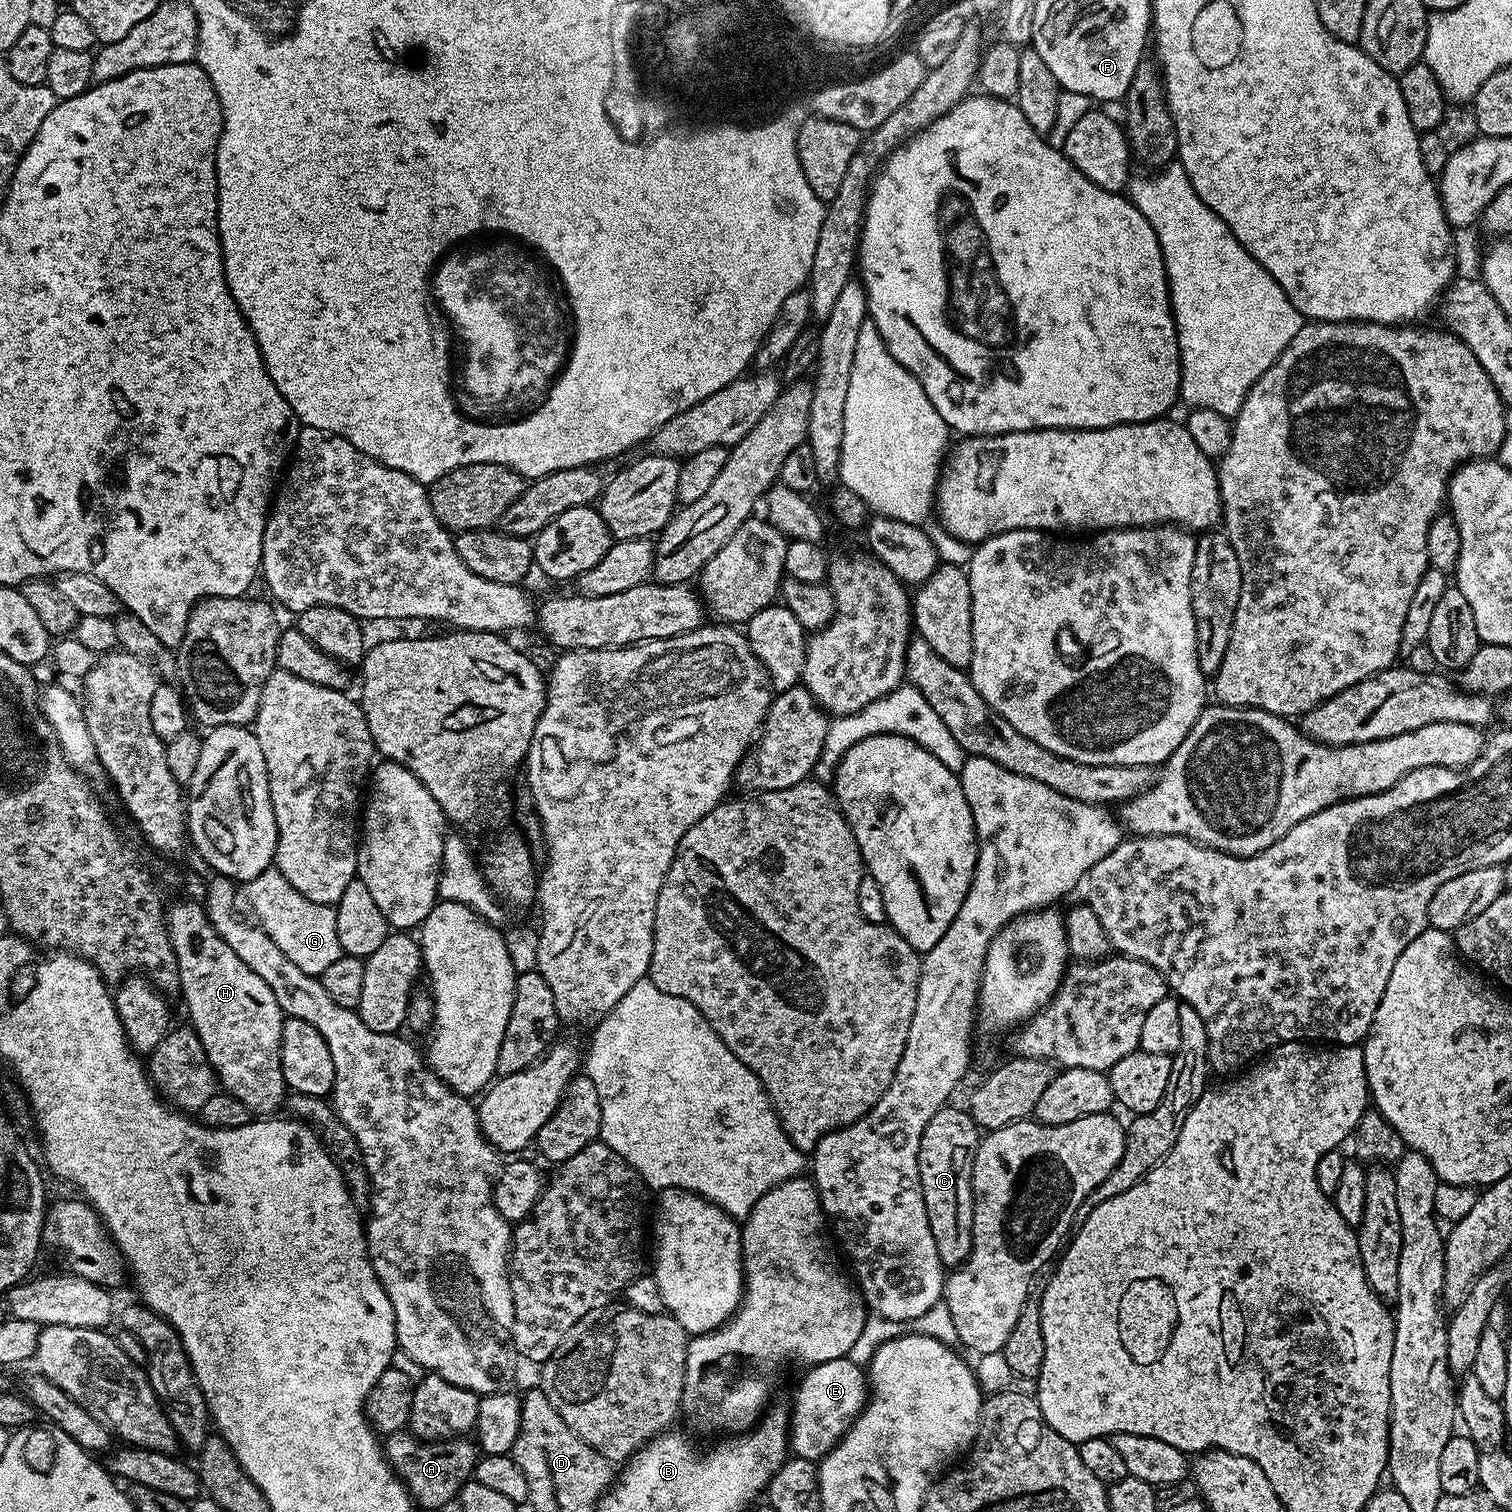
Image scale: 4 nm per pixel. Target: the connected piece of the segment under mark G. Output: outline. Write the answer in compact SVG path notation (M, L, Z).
M270 867L258 878L247 881L248 904L252 907L255 923L263 928L269 938L298 966L298 970L306 970L306 974L317 978L323 977L326 966L338 962L341 956L340 943L338 942L338 926L336 925L336 909L331 904L310 902L276 867Z

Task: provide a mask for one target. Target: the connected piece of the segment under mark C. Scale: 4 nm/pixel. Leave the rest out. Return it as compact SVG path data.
M952 1107L940 1108L938 1114L926 1122L926 1130L922 1130L918 1146L918 1174L922 1182L922 1198L926 1202L926 1218L930 1222L930 1234L934 1234L934 1246L938 1246L938 1258L948 1270L960 1267L972 1249L972 1158L982 1139L981 1129L976 1127L972 1115L963 1107Z

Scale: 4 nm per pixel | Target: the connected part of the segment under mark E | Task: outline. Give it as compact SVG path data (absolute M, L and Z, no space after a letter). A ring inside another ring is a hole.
M847 1356L834 1358L825 1364L813 1364L805 1372L808 1373L801 1378L800 1385L796 1388L796 1397L793 1398L792 1404L790 1403L790 1448L799 1459L819 1462L848 1433L852 1423L868 1402L870 1389L865 1369L848 1360Z

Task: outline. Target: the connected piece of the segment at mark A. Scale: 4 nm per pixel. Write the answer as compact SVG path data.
M411 1430L390 1432L386 1436L386 1455L396 1479L404 1483L421 1509L444 1508L459 1497L462 1486L473 1479L478 1448L471 1439L453 1438L443 1442L420 1440Z

